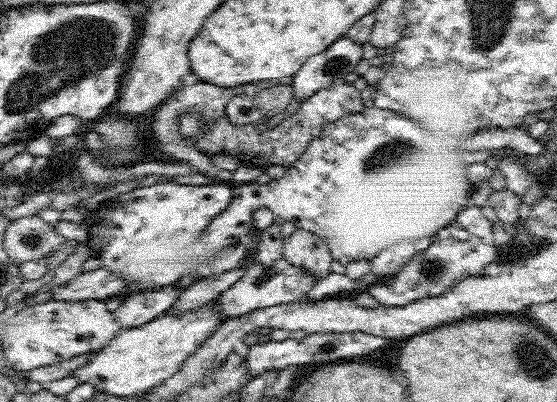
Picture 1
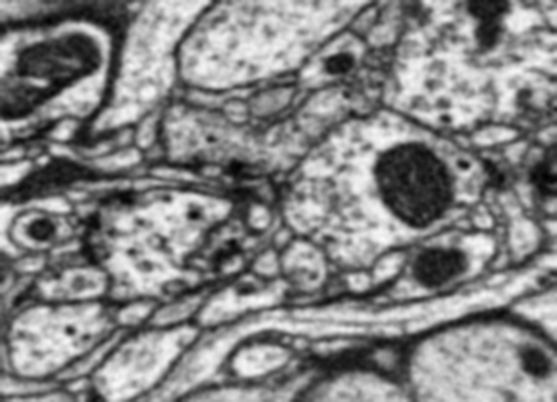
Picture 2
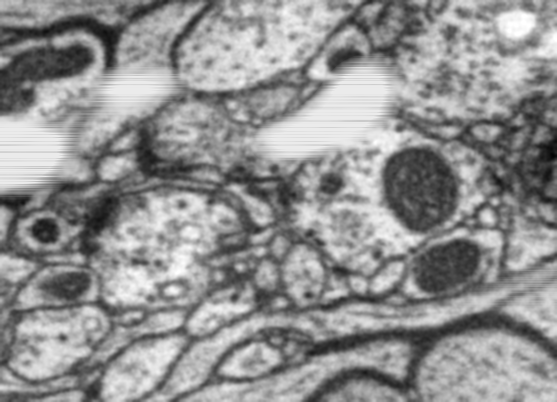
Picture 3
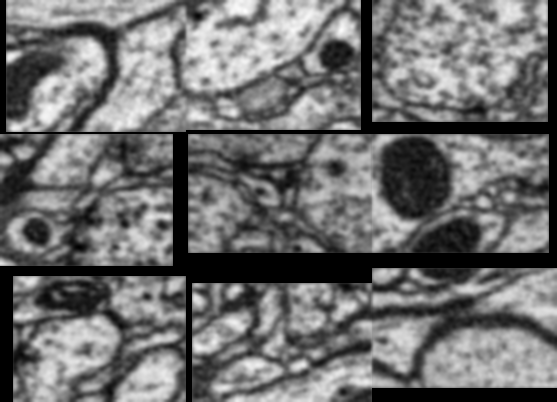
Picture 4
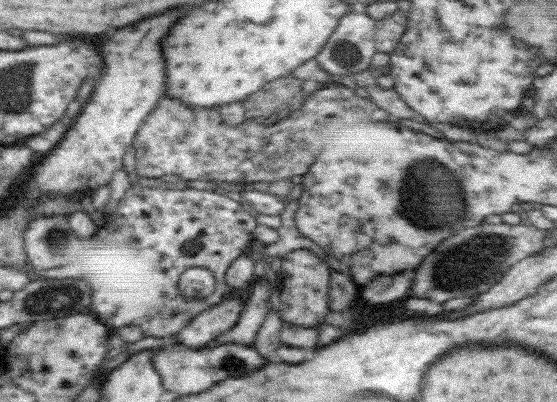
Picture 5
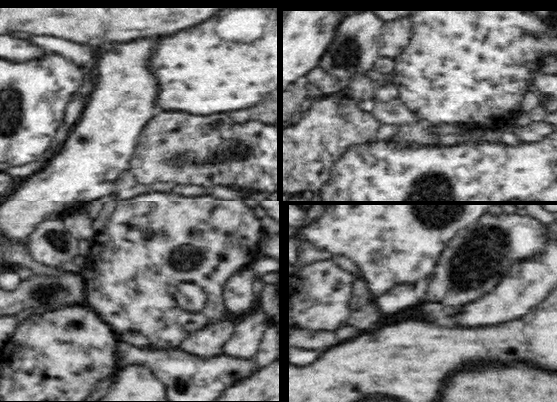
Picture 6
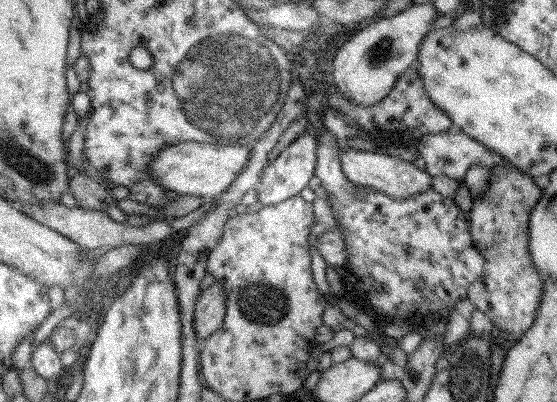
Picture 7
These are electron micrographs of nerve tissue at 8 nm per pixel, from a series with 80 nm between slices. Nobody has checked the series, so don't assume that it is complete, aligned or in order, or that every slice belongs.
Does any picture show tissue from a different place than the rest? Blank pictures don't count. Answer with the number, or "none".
7

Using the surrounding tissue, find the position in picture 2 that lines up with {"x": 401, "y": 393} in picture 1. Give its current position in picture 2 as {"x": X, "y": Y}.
{"x": 403, "y": 393}

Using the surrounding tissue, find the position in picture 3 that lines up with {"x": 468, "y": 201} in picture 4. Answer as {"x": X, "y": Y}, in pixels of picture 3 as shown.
{"x": 476, "y": 216}

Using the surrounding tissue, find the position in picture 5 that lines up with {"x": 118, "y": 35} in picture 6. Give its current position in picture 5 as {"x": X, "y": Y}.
{"x": 125, "y": 22}

